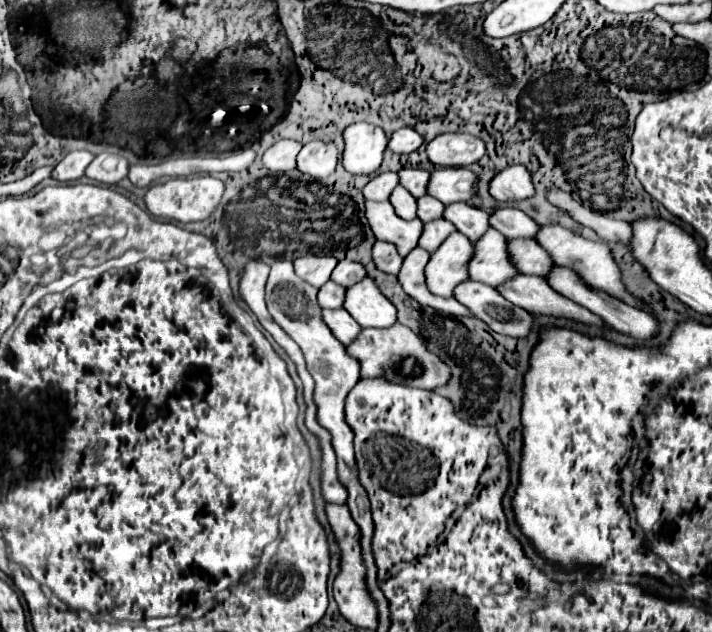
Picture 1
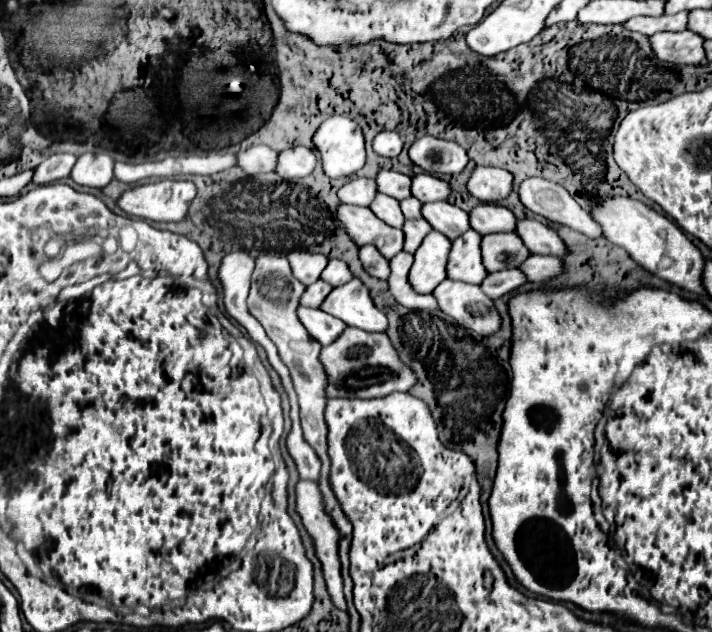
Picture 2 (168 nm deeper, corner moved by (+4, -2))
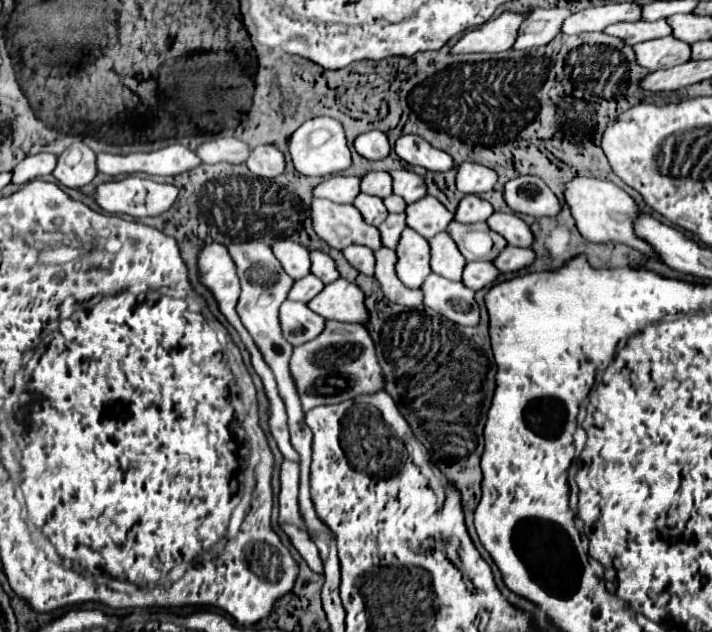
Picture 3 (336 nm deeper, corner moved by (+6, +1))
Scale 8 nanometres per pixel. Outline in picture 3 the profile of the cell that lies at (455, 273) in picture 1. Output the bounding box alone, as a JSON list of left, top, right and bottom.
[396,229,430,289]

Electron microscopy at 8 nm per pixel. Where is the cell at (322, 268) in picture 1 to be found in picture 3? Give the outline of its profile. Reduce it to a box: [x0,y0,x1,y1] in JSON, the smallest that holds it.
[272,239,310,277]

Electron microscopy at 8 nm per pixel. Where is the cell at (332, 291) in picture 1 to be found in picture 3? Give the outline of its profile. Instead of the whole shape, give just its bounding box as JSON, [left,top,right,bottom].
[288,275,324,303]

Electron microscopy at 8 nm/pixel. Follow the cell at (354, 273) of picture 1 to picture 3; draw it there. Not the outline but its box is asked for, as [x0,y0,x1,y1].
[310,251,338,283]

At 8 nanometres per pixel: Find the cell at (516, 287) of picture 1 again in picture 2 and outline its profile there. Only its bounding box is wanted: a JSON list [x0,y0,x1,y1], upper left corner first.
[480,268,528,300]

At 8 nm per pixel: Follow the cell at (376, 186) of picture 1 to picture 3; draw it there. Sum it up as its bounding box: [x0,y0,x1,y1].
[312,175,360,203]

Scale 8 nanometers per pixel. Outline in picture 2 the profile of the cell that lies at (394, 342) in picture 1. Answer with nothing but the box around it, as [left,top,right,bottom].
[320,328,418,398]

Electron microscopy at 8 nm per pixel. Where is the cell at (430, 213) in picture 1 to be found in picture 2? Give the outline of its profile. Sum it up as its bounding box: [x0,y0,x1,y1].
[400,196,422,220]

